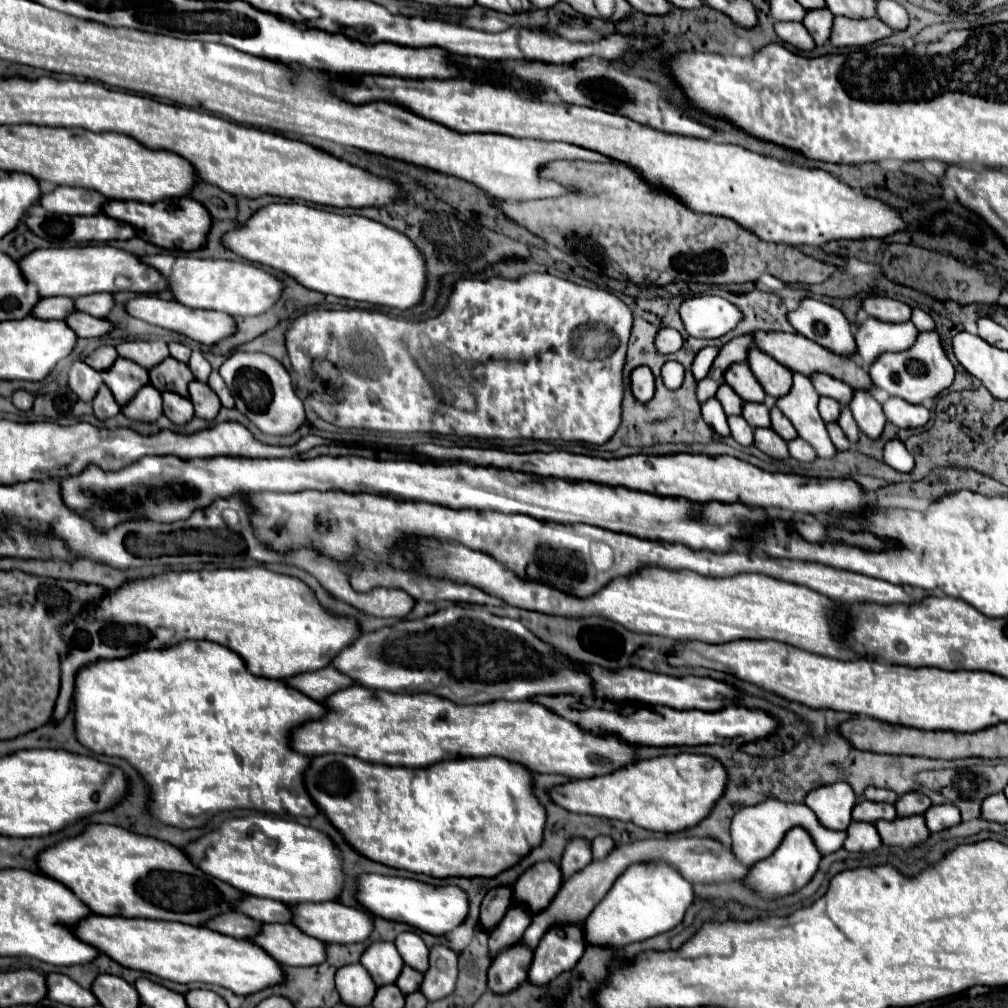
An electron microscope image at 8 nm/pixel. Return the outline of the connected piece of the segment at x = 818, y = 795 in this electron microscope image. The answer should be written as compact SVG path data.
M836 782L812 790L806 796L806 806L818 816L818 822L830 830L846 830L852 822L850 812L856 804L856 796L846 782Z

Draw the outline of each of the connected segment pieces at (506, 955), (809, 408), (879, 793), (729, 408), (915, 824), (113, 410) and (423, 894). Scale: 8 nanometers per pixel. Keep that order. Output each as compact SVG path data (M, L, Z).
M516 944L492 960L488 970L488 990L490 992L512 992L528 978L528 968L532 962L532 950L524 944Z
M794 374L794 384L790 392L776 400L776 408L788 416L788 420L794 424L800 438L810 442L820 458L832 458L836 454L834 444L830 442L830 436L826 432L826 424L818 414L818 394L804 374Z
M868 788L864 792L864 798L866 800L872 800L872 802L888 802L888 804L894 804L898 800L898 794L892 792L892 790L886 790L886 788Z
M722 384L722 388L716 392L716 400L722 404L722 408L728 416L742 412L744 402L740 400L740 396L736 396L736 392L732 388L728 388L728 384Z
M910 816L910 818L896 818L892 822L880 820L876 822L878 834L886 846L898 846L910 850L922 844L930 832L924 824L924 816Z
M102 386L94 398L94 414L98 420L108 420L108 418L114 418L118 412L120 412L120 406L116 404L112 392L108 386Z
M364 874L358 878L356 898L374 916L406 922L406 924L420 928L434 936L444 936L448 932L452 932L468 916L468 894L462 888L452 886L452 884L450 886L434 886L434 884L414 880L414 878Z

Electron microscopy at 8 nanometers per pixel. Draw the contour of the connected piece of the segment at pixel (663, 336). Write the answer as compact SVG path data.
M662 328L658 334L656 334L656 340L654 340L654 348L658 354L672 354L672 352L678 352L682 346L682 336L678 330L672 330L672 328Z

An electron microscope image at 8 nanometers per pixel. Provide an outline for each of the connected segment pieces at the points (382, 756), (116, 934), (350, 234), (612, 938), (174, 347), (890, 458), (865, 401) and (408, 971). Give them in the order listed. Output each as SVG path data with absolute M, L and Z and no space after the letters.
M352 686L344 692L336 692L324 700L330 712L320 722L308 722L296 732L292 732L292 748L296 752L304 752L306 756L322 756L326 752L338 752L356 756L366 762L386 764L386 766L408 766L408 768L422 768L432 766L442 760L452 758L486 758L486 756L500 756L506 760L514 760L530 768L538 774L562 774L568 778L594 778L606 776L616 770L622 770L638 760L636 744L628 744L620 740L616 734L594 734L578 724L558 716L556 712L548 710L546 706L526 700L526 702L508 702L508 700L494 700L488 704L476 706L460 706L448 698L440 698L436 694L420 692L420 694L394 694L386 690L366 688L366 686Z
M88 916L74 928L80 940L96 946L112 960L126 968L150 972L164 980L190 984L204 982L222 986L236 996L248 996L268 986L284 982L284 968L264 948L252 940L236 940L210 928L192 928L190 924L176 924L164 920L122 918L122 916Z
M268 204L260 208L244 226L228 232L224 236L224 244L250 262L286 272L310 290L358 302L408 310L422 302L428 284L426 258L402 232L386 228L384 224L364 216L340 216L334 212L324 214L324 210L310 208L306 204Z
M634 864L616 880L604 900L600 900L600 904L590 912L588 920L584 920L584 938L588 944L618 948L642 942L678 926L692 900L692 884L686 882L670 864Z
M170 342L168 346L170 346L170 356L172 358L176 358L180 362L188 362L188 358L190 358L190 348L188 346L178 344L178 342Z
M888 440L884 446L884 462L898 472L910 472L914 468L914 458L906 450L904 442Z
M854 390L854 398L848 404L848 408L852 410L858 428L870 436L870 438L878 438L884 430L886 424L886 416L882 410L882 404L874 400L874 396L868 390Z
M404 966L402 974L396 980L396 986L400 988L400 992L404 992L404 996L408 996L408 994L412 994L412 992L416 992L420 988L420 980L422 980L420 972L416 972L410 966Z

